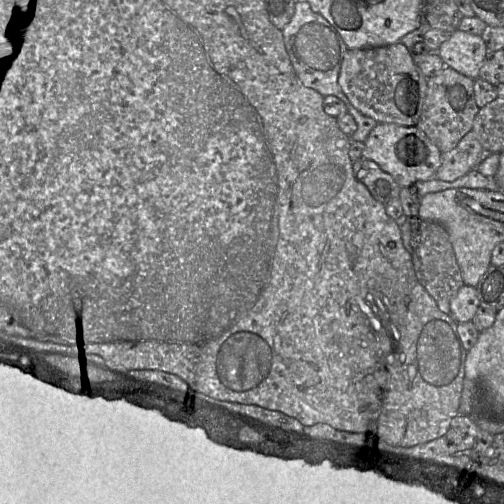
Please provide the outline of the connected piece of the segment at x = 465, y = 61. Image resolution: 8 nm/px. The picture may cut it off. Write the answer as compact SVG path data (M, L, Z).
M460 30L451 33L450 38L438 50L445 65L472 79L479 78L488 51L479 35Z

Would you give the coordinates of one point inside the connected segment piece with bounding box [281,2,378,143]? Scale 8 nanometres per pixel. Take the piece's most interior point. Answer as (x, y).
(316, 50)

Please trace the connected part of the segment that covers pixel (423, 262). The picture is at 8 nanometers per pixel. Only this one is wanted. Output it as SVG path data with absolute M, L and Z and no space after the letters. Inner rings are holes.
M417 217L399 218L398 225L404 248L411 255L418 281L435 299L438 307L450 314L451 300L464 285L460 267L447 230L439 223Z

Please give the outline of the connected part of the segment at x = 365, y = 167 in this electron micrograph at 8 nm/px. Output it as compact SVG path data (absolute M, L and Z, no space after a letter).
M360 157L352 163L352 169L356 180L362 183L379 203L386 204L393 197L398 197L401 187L375 162Z

